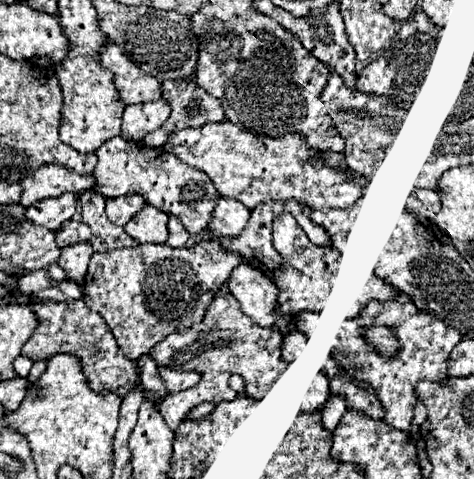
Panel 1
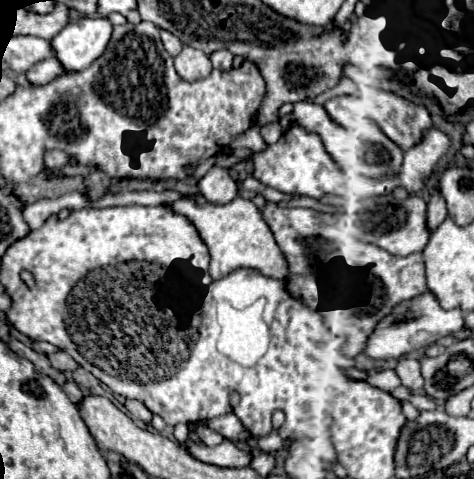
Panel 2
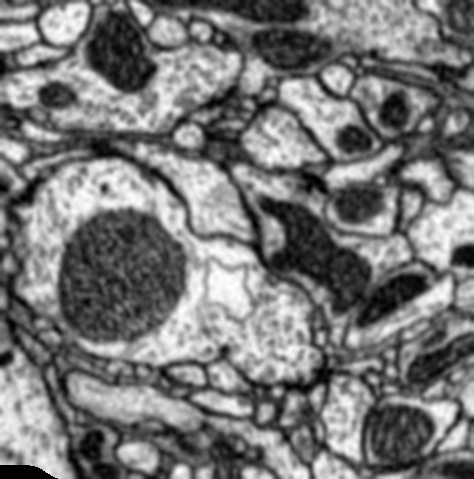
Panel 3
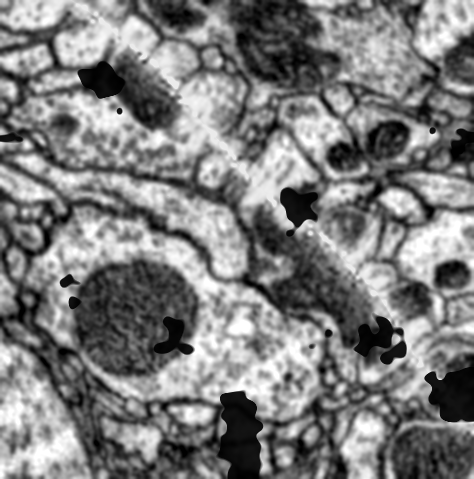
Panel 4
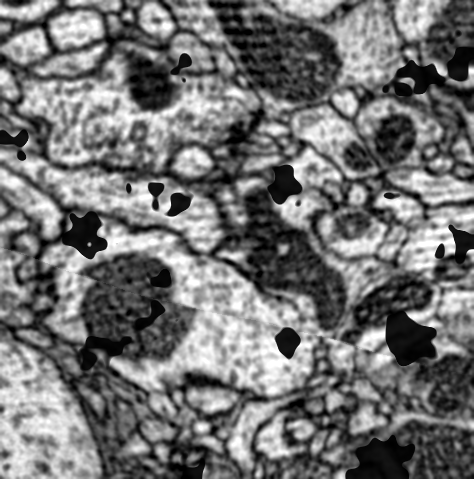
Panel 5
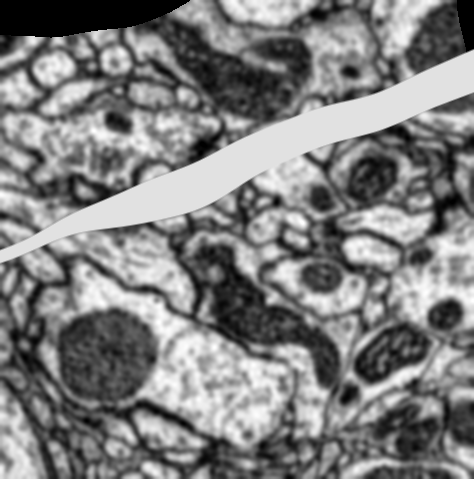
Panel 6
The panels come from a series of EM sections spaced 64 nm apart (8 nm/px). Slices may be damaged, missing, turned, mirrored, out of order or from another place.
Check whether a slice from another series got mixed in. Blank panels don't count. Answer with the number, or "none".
1

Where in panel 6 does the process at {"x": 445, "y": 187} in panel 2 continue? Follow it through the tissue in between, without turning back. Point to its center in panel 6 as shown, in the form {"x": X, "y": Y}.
{"x": 360, "y": 250}

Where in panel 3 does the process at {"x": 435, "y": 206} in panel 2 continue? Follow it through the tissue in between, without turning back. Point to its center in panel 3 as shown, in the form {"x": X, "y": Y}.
{"x": 411, "y": 198}

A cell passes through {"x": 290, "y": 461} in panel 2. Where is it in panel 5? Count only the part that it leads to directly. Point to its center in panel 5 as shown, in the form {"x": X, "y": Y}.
{"x": 315, "y": 406}

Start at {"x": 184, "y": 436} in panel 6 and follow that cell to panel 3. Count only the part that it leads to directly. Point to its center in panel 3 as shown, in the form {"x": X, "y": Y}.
{"x": 192, "y": 374}

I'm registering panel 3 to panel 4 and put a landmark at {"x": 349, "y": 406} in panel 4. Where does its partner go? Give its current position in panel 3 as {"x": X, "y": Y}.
{"x": 329, "y": 373}

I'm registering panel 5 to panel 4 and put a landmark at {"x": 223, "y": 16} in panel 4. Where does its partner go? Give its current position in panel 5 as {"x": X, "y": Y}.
{"x": 233, "y": 21}

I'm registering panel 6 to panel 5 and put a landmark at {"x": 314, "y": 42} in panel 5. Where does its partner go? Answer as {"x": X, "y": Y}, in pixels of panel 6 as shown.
{"x": 284, "y": 50}

